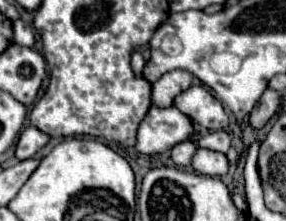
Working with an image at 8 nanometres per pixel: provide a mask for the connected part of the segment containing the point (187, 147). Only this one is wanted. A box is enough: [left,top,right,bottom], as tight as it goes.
[170,140,196,168]

